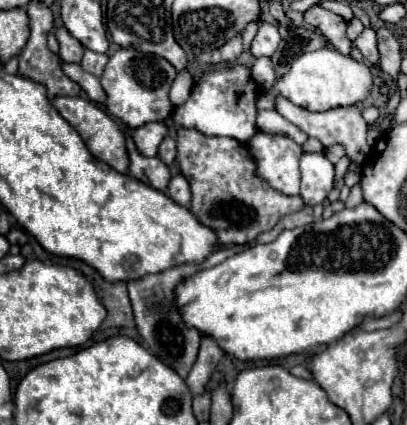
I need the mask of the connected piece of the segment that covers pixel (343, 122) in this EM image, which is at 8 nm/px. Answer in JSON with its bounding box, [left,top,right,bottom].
[276,97,370,163]

